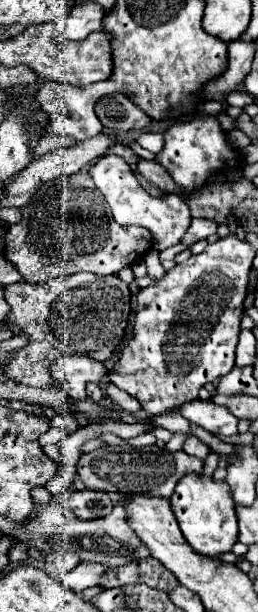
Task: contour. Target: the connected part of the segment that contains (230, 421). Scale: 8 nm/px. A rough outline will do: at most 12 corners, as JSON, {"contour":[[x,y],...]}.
{"contour":[[196,399],[168,411],[210,433],[238,433],[238,419],[214,401]]}

